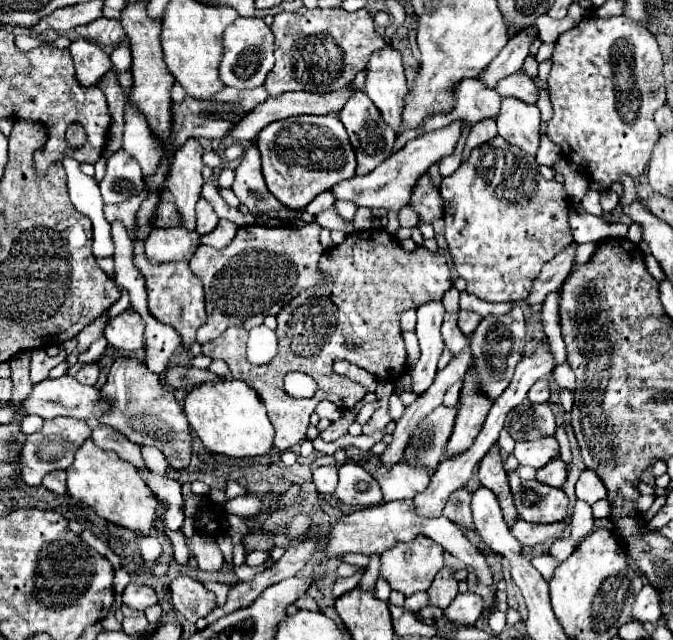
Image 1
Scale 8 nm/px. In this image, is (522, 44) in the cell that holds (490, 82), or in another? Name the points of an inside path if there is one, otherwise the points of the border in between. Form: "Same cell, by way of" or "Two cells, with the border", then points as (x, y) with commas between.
Same cell, by way of (506, 66)

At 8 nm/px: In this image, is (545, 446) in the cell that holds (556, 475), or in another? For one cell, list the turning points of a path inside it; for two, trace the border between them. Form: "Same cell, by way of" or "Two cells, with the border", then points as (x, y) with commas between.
Two cells, with the border (537, 470), (544, 467), (544, 465), (549, 464), (550, 461), (558, 460), (559, 458), (561, 458)

